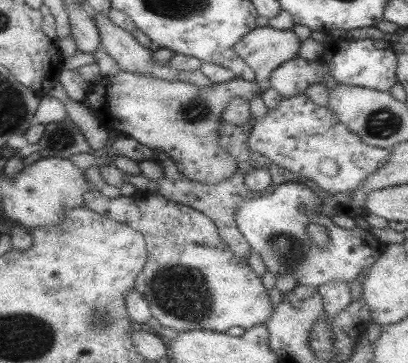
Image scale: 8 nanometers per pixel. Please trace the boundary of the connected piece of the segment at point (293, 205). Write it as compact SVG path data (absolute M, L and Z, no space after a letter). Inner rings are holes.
M288 182L279 185L271 194L262 194L243 202L235 209L236 225L260 255L268 271L282 273L286 269L294 271L298 284L306 284L316 288L323 283L340 280L352 283L357 275L370 267L387 249L387 245L376 238L371 229L345 229L323 213L306 214L304 205L318 205L320 198L308 184ZM318 224L329 229L330 242L320 248L307 236L306 226Z

